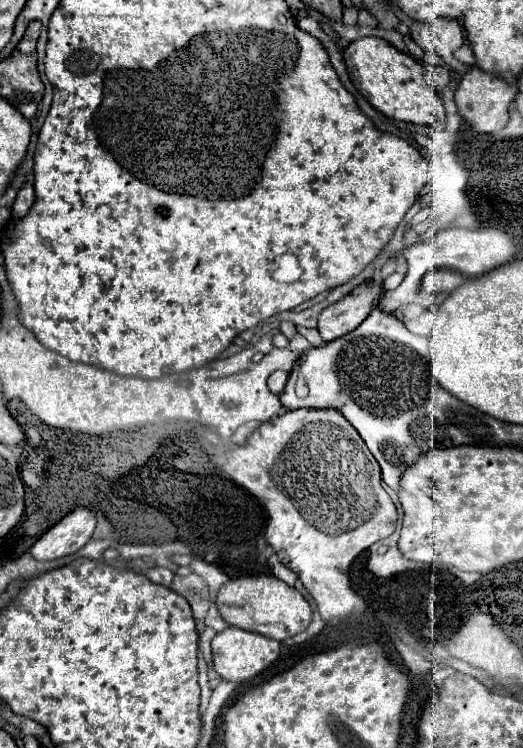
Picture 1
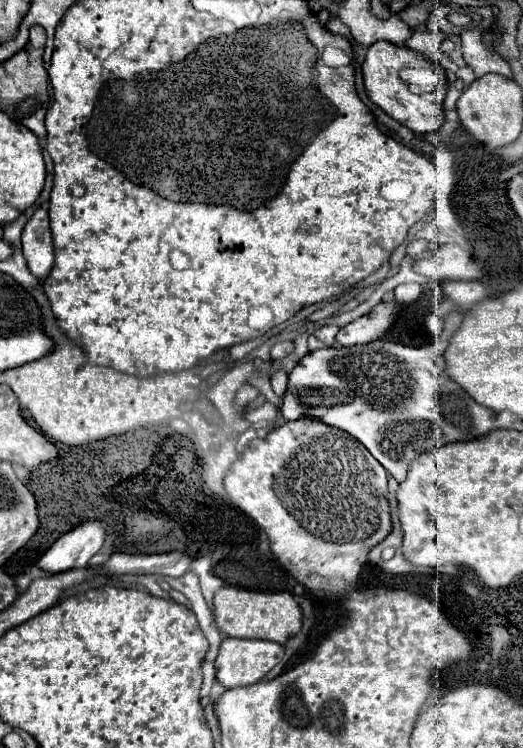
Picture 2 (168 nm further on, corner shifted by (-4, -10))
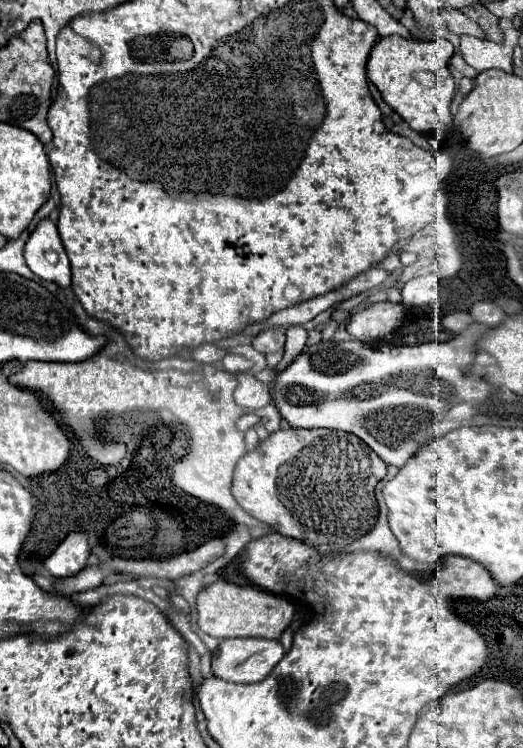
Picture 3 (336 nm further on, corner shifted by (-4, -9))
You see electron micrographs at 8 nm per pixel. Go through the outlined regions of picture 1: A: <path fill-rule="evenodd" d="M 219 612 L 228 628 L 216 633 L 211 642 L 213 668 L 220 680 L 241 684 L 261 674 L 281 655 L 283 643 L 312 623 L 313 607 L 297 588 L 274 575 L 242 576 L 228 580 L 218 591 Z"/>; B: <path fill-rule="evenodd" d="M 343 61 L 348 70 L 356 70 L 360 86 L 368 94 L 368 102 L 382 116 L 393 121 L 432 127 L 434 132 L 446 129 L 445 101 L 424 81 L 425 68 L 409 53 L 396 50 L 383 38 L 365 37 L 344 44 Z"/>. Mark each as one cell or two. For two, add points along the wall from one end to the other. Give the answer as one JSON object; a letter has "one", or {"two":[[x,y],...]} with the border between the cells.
{"A":{"two":[[229,625],[261,633],[283,642]]},"B":"one"}

